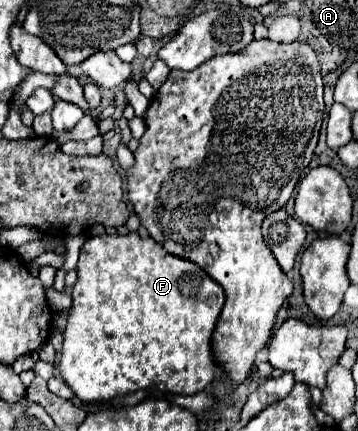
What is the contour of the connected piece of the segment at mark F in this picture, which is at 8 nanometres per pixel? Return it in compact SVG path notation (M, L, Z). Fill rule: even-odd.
M129 232L125 236L121 236L121 234L89 236L83 242L81 252L79 252L77 282L73 286L71 298L73 298L73 304L69 308L67 324L63 330L63 350L61 350L61 358L59 358L59 374L81 402L111 400L115 396L131 394L137 390L159 390L159 392L171 392L171 394L197 394L197 392L205 390L205 386L215 378L215 362L211 356L211 332L213 332L215 322L219 318L219 310L223 308L225 294L197 264L165 252L163 246L157 244L155 240L139 238L137 232Z

